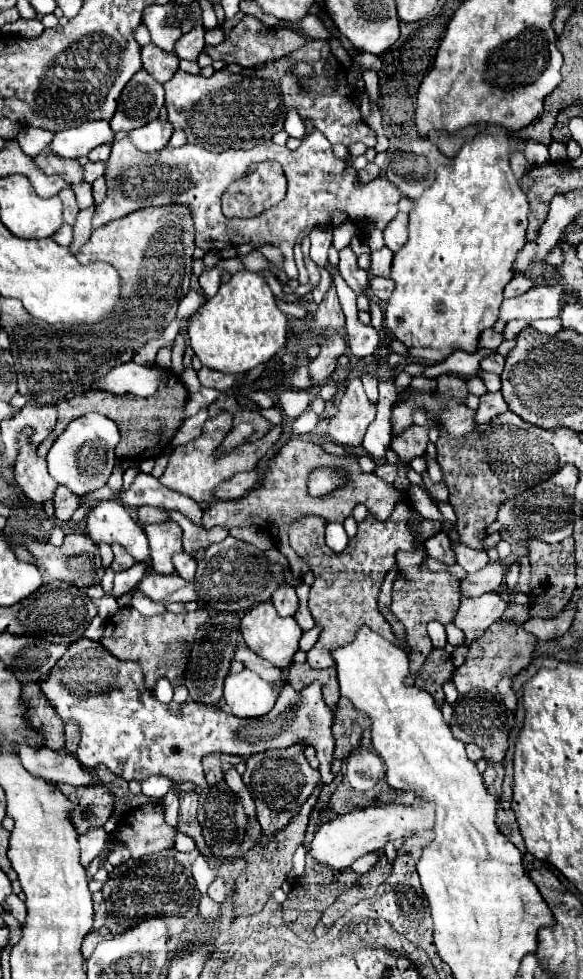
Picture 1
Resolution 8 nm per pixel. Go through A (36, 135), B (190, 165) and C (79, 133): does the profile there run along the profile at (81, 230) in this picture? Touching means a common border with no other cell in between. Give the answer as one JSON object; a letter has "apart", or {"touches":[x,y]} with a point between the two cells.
{"A":"apart","B":{"touches":[92,218]},"C":"apart"}

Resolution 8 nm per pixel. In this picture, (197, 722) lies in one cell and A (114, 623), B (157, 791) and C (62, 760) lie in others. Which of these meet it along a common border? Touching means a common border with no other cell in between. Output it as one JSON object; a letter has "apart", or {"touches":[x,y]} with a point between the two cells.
{"A":{"touches":[142,672]},"B":{"touches":[161,775]},"C":{"touches":[80,763]}}

